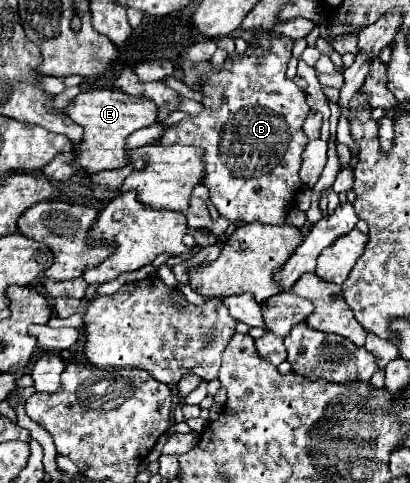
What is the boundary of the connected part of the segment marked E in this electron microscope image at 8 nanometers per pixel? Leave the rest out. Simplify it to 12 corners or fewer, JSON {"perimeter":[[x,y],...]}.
{"perimeter":[[115,89],[79,93],[65,115],[83,127],[85,175],[127,163],[129,133],[153,125],[153,101]]}

